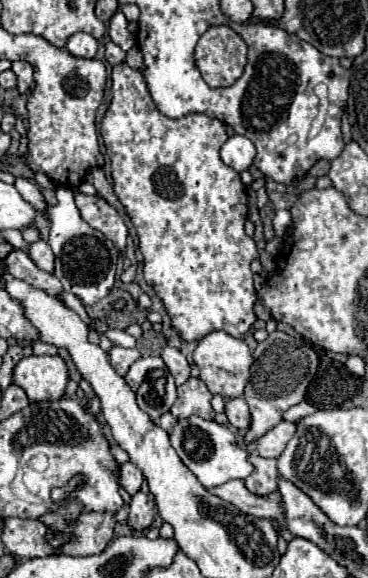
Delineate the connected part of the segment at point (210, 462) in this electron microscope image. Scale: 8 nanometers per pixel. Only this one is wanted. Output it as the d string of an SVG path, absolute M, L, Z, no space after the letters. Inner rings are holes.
M196 414L186 420L176 420L176 424L170 432L170 444L178 452L180 460L186 464L186 468L198 478L198 482L204 488L220 486L232 478L244 480L254 470L250 466L250 462L246 460L248 458L246 448L236 446L234 434L226 426L222 426L214 420L204 420Z

